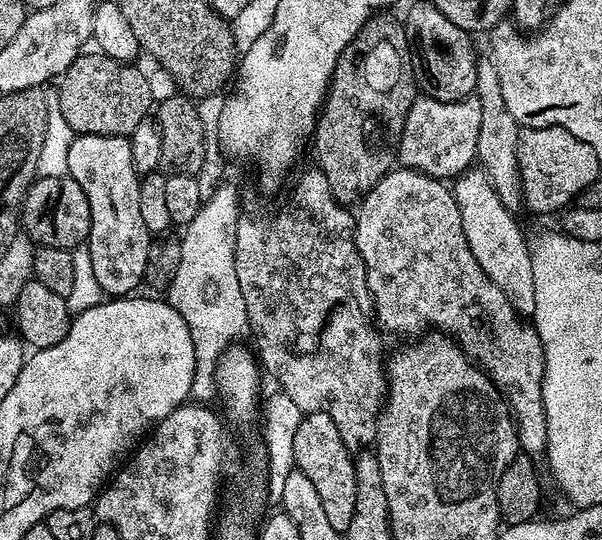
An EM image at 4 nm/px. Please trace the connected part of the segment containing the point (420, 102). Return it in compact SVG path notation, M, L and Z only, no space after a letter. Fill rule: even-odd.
M421 95L408 111L398 145L398 160L403 167L415 168L436 180L451 181L473 167L478 146L478 126L482 123L482 106L475 98L458 102L438 102Z

